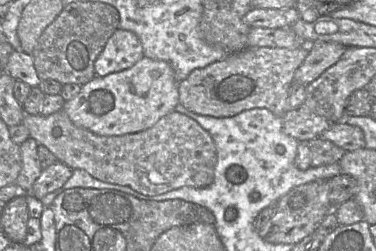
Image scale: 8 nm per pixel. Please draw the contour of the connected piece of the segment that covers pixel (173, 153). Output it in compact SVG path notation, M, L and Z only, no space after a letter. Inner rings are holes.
M64 110L48 116L25 115L22 124L28 129L31 138L47 147L58 161L72 170L83 169L101 181L127 185L145 195L163 194L183 186L205 188L214 181L217 150L213 138L198 122L175 110L146 130L124 135L102 136L78 127Z

